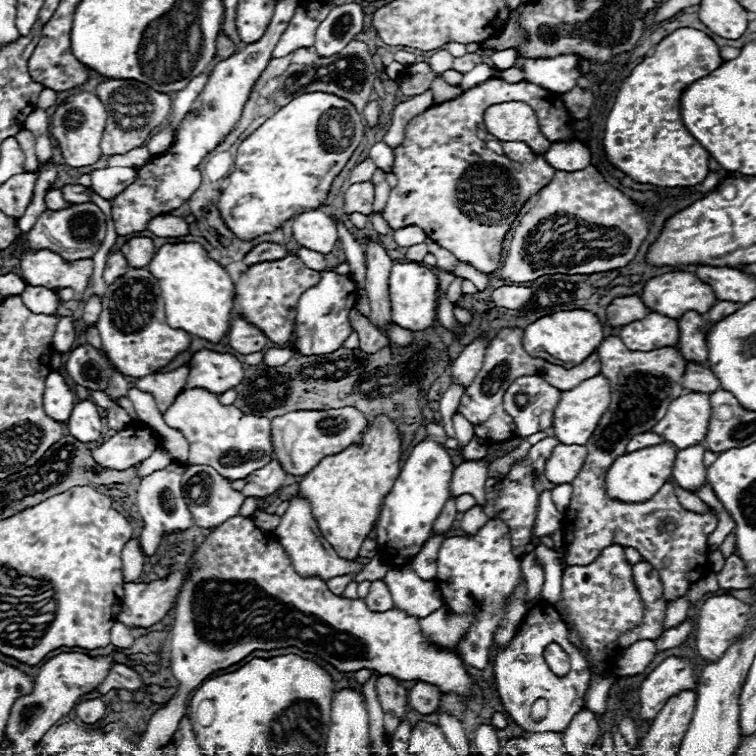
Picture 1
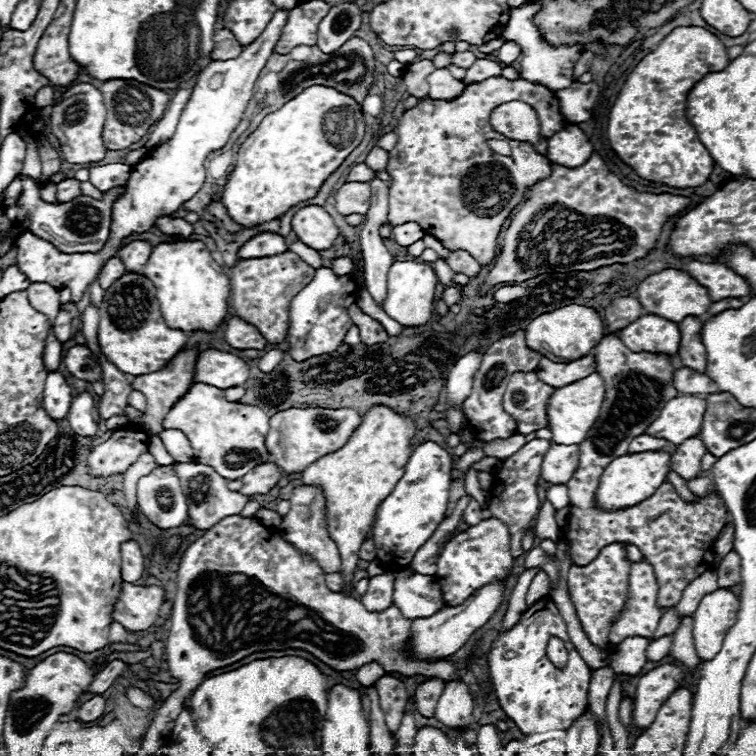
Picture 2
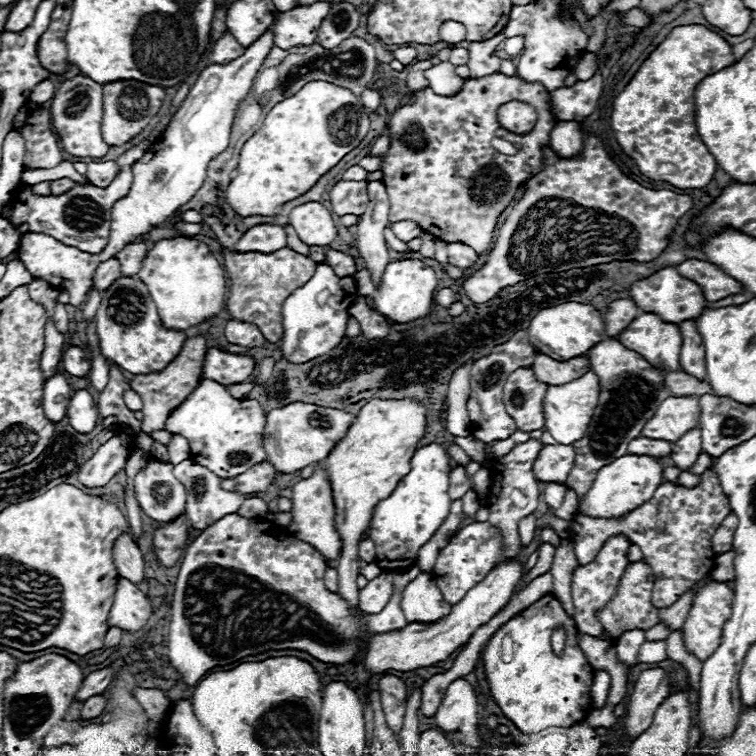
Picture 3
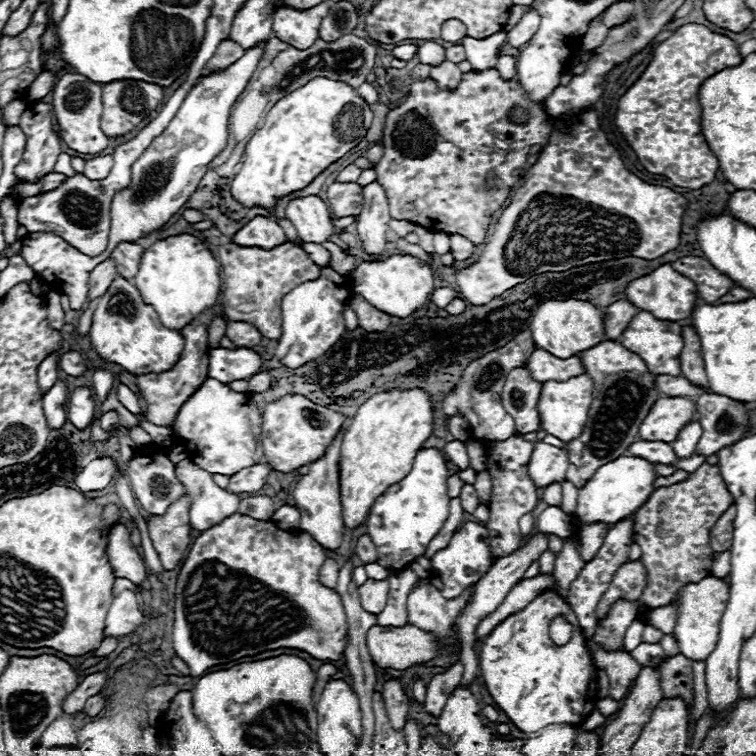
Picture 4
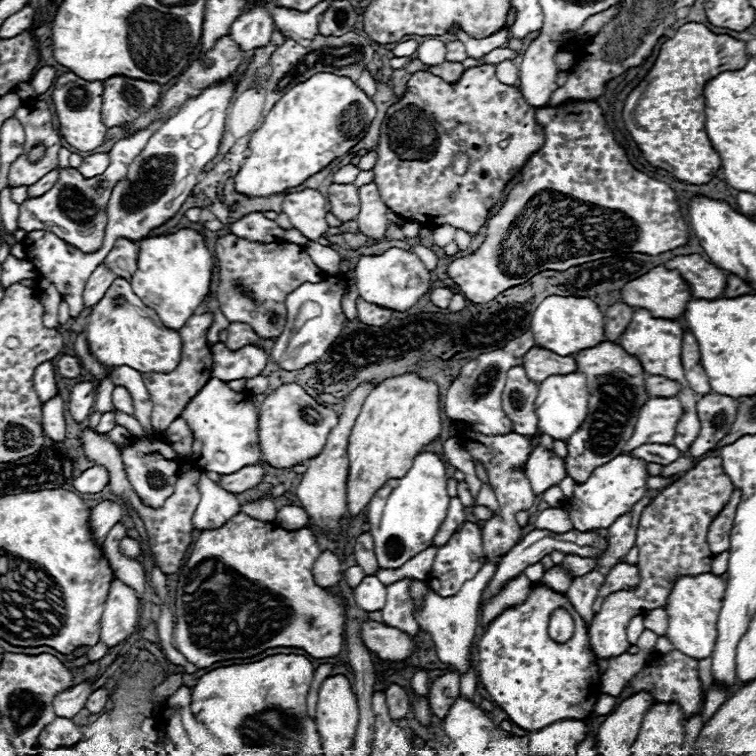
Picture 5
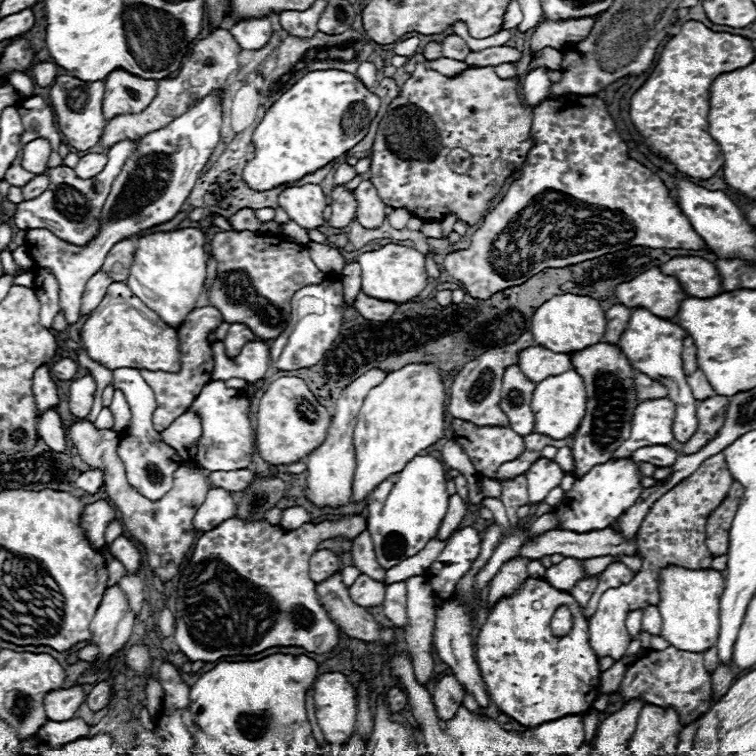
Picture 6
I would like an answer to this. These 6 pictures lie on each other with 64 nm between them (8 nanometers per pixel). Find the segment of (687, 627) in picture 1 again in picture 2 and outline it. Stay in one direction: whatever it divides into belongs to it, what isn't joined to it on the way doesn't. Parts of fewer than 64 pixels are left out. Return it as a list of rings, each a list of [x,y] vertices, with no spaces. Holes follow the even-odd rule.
[[[662,636],[658,640],[650,640],[648,648],[646,648],[646,658],[650,662],[656,662],[656,660],[662,660],[668,650],[670,650],[670,644],[672,644],[672,636]]]

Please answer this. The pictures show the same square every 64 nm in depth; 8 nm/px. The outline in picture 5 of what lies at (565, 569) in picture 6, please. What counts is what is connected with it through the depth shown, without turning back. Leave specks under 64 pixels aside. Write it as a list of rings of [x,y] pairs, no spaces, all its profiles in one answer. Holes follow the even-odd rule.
[[[554,566],[554,568],[546,570],[546,574],[544,574],[544,578],[542,578],[542,582],[544,582],[548,588],[554,588],[556,592],[562,592],[562,594],[570,588],[572,580],[574,580],[574,576],[568,574],[562,566]]]

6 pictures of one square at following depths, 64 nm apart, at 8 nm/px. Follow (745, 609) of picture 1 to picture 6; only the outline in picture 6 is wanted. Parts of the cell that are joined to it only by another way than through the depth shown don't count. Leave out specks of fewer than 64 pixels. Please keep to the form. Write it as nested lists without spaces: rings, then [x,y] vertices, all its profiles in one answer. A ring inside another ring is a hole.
[[[666,566],[658,572],[662,616],[660,636],[678,650],[704,652],[716,644],[720,632],[720,596],[724,592],[724,576],[718,570],[688,570],[682,566]]]

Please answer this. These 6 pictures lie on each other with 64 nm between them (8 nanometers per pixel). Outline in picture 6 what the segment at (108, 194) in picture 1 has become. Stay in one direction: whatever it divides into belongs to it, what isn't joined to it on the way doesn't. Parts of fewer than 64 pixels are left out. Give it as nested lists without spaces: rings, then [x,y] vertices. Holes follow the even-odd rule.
[[[88,154],[78,160],[78,164],[74,166],[74,172],[78,178],[88,180],[98,172],[102,172],[104,166],[106,166],[106,154]]]

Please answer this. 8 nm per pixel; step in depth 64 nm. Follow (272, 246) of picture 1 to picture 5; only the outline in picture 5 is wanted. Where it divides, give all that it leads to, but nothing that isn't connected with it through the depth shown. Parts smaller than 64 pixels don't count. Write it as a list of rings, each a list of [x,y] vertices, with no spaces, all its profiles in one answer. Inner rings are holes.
[[[250,212],[230,226],[230,232],[238,238],[248,238],[256,242],[278,242],[284,238],[284,230],[274,222],[264,218],[260,212]]]

